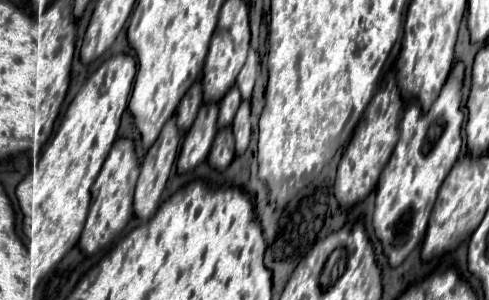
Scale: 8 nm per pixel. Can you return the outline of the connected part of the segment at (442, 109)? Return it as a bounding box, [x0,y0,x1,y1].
[374,63,464,267]

